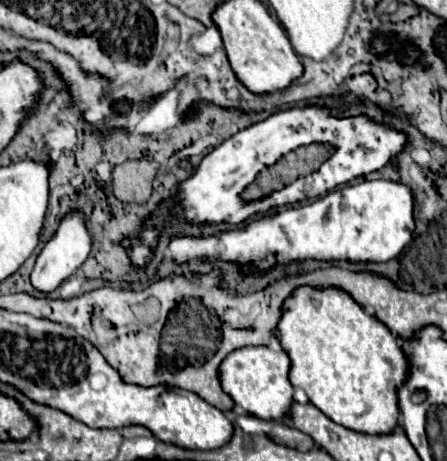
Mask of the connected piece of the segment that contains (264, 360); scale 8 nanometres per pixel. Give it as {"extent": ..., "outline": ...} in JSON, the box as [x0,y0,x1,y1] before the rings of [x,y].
{"extent":[218,347,294,419],"outline":[[[240,347],[226,355],[226,359],[218,367],[218,377],[224,393],[228,393],[236,405],[240,405],[246,413],[252,413],[258,419],[280,419],[288,413],[288,405],[292,403],[294,387],[288,381],[290,361],[284,351],[274,351],[270,347]]]}

